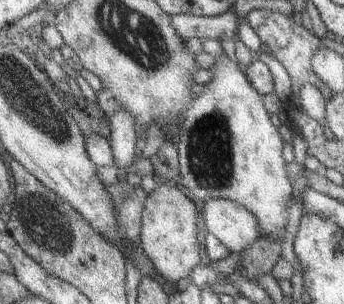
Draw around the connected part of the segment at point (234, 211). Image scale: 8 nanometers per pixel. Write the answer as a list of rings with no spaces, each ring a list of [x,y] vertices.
[[[208,199],[201,206],[205,230],[230,253],[245,250],[260,235],[257,222],[249,210],[228,199]]]

